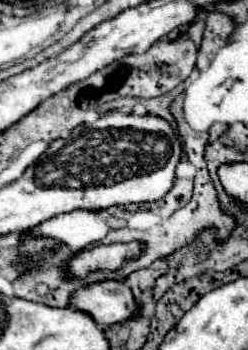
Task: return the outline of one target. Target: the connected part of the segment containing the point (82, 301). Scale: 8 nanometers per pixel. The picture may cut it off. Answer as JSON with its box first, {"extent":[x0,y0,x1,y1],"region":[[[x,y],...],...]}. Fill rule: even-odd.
{"extent":[71,281,135,325],"region":[[[99,281],[85,285],[71,295],[71,307],[87,313],[99,325],[115,325],[135,315],[131,289],[121,281]]]}

